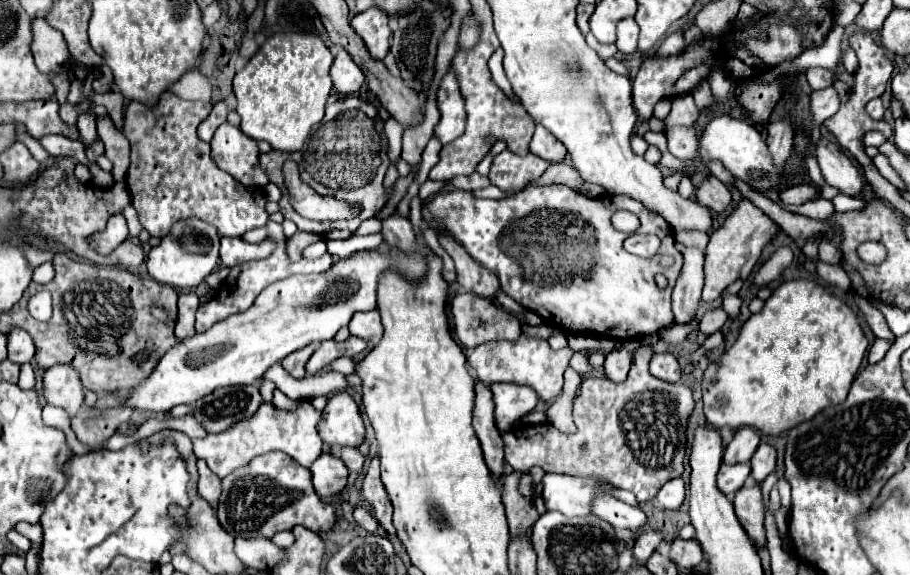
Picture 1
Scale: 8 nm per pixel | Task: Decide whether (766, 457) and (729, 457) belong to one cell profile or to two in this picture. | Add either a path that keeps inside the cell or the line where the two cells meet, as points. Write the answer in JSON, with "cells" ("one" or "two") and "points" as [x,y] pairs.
{"cells":"two","points":[[749,463],[751,461],[752,455],[754,455],[754,453],[756,452],[758,445],[763,440]]}

